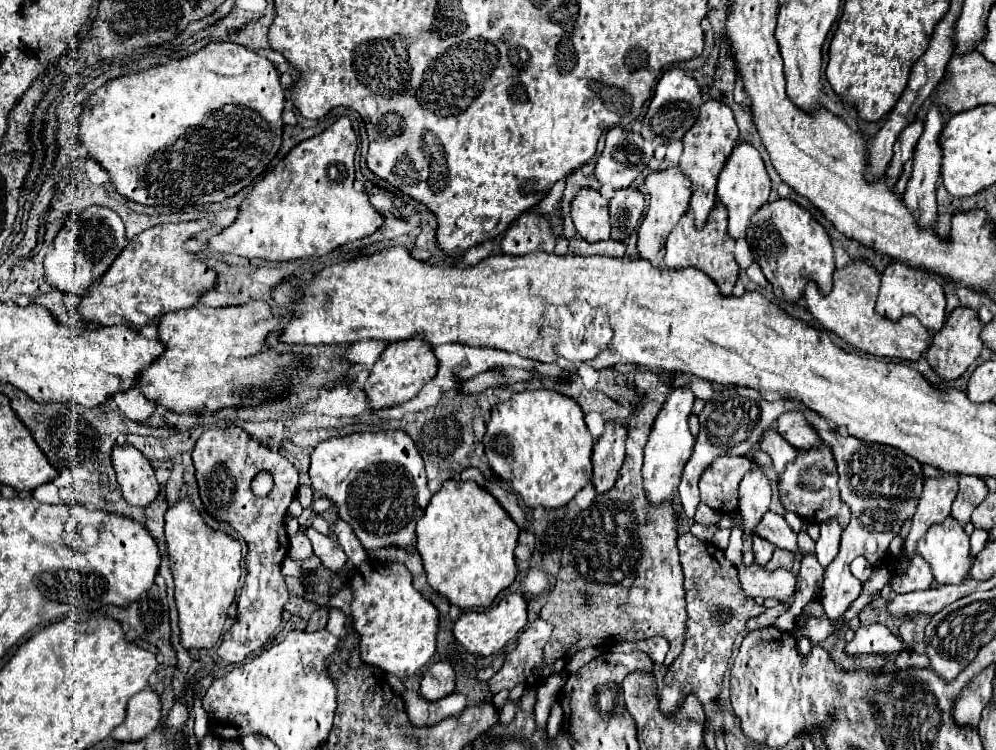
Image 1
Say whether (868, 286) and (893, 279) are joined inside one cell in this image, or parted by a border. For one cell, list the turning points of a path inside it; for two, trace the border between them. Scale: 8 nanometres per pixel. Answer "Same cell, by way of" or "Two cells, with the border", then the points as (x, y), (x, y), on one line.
Two cells, with the border (881, 273), (875, 309), (884, 318), (893, 321), (899, 320), (904, 316), (916, 317), (929, 330)

